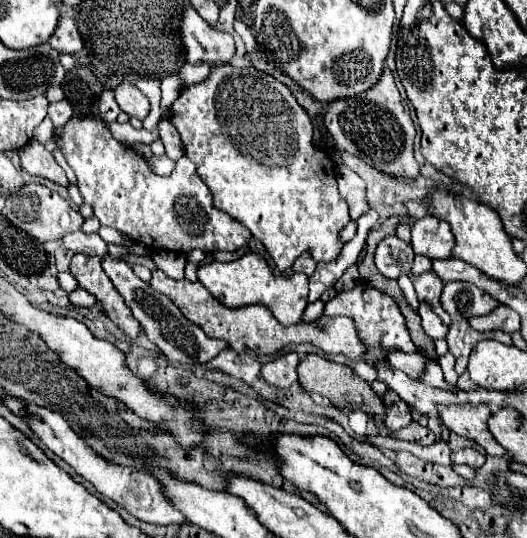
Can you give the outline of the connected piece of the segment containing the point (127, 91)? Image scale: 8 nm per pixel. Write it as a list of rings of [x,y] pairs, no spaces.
[[[129,81],[119,83],[113,89],[113,93],[115,93],[115,101],[121,107],[121,111],[125,111],[127,115],[137,117],[137,119],[145,119],[147,117],[149,101],[133,83],[129,83]]]

